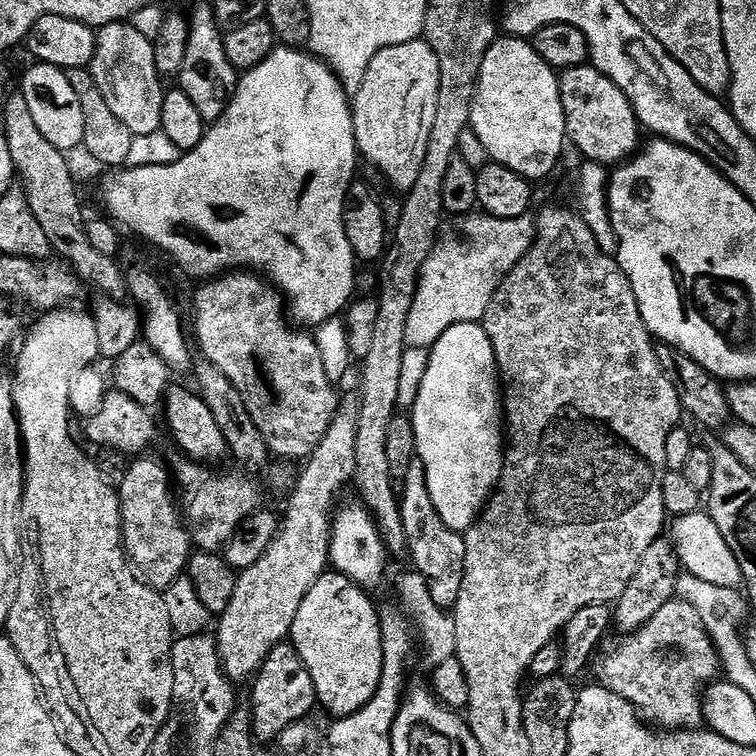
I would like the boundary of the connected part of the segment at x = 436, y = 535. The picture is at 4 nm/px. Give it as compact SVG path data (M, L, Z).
M419 458L412 460L408 471L402 477L402 491L399 493L400 509L402 510L402 524L406 526L408 549L410 556L416 559L415 571L421 572L428 583L428 593L435 602L436 607L452 610L456 607L456 599L460 597L462 590L462 578L464 577L464 563L466 562L466 542L461 533L450 530L446 522L442 520L438 510L434 508L434 502L430 498L430 490L426 482L426 470L424 463Z

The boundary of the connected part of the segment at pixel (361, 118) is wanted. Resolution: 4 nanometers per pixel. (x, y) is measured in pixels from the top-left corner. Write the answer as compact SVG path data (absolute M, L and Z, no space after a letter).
M421 38L414 42L402 42L402 46L390 46L374 54L374 62L362 78L362 86L351 101L352 121L356 135L356 147L376 168L384 171L384 176L396 188L407 190L414 186L422 162L426 162L426 146L430 142L430 130L434 130L434 118L438 114L438 94L440 93L440 63L438 54Z

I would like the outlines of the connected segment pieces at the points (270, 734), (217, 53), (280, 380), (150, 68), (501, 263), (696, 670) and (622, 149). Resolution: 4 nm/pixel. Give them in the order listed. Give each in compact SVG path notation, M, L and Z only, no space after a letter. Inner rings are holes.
M285 642L274 646L266 658L266 662L260 667L254 679L252 687L252 735L257 741L279 741L281 734L295 724L307 721L312 707L317 707L318 701L314 690L314 678L310 678L310 670L302 662L298 650L291 642Z
M211 3L200 4L190 12L190 42L186 46L186 62L178 77L178 86L194 102L205 125L211 126L222 118L236 92L238 73L226 56L224 32L216 20L216 10Z
M233 270L213 276L201 284L204 285L192 300L192 312L196 315L194 340L200 343L203 357L218 366L230 382L234 382L234 390L242 394L242 402L246 402L250 418L254 418L258 430L262 430L262 438L266 438L269 453L273 457L286 456L290 460L307 461L318 442L322 442L326 430L330 430L342 399L341 393L336 393L334 381L326 378L326 365L322 363L315 335L290 323L285 297L259 271Z
M135 23L107 24L99 29L90 71L98 90L106 98L106 106L114 110L118 122L132 136L154 134L162 126L162 102L166 91L158 66L154 62L155 43L137 30Z
M476 212L463 219L464 238L438 242L430 258L423 263L414 304L407 319L406 336L409 347L431 349L438 338L454 325L481 323L489 309L498 286L535 244L536 219L533 215L512 219L494 218L485 212Z
M671 600L654 614L654 618L650 618L650 622L646 622L646 626L627 633L623 639L601 662L599 683L626 698L645 721L661 729L695 729L699 725L696 723L706 716L702 697L722 672L715 642L703 625L698 610L685 600Z
M591 63L566 68L559 73L562 110L568 127L567 139L576 143L585 161L619 166L641 147L642 125L626 94Z

